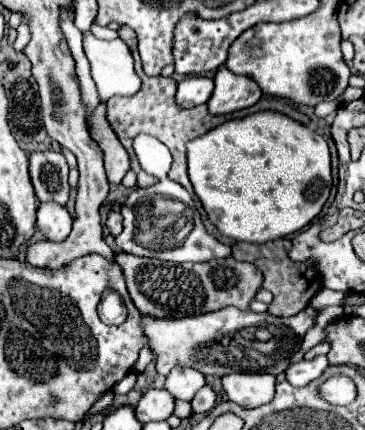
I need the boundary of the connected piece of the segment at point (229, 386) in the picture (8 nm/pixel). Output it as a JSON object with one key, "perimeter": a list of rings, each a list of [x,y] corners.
{"perimeter":[[[233,372],[221,378],[227,398],[243,408],[257,408],[273,400],[275,376],[273,374],[247,374]]]}

